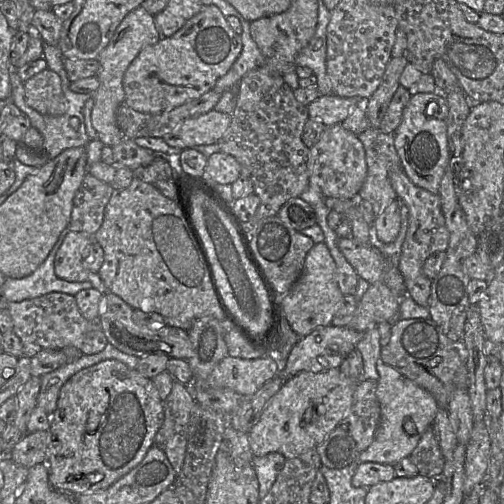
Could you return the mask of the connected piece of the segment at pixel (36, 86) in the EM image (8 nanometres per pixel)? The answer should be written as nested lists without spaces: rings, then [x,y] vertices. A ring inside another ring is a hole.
[[[49,68],[24,82],[25,101],[42,115],[61,116],[67,110],[67,101],[60,76]]]

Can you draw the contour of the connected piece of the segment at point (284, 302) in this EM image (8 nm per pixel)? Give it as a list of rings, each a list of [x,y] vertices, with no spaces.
[[[324,242],[316,243],[307,253],[301,275],[292,288],[280,296],[282,311],[292,330],[300,337],[331,324],[343,294],[337,282],[336,265]]]

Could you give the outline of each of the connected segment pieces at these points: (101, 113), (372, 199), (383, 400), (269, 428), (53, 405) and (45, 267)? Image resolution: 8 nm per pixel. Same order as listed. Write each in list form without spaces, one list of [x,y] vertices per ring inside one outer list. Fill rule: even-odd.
[[[142,6],[128,13],[116,28],[108,45],[98,56],[99,70],[96,76],[100,81],[99,88],[91,96],[94,104],[91,111],[93,128],[97,132],[98,139],[107,146],[114,146],[123,140],[123,133],[117,124],[117,110],[125,100],[123,77],[131,62],[140,51],[156,44],[161,35],[156,27],[154,16],[148,13]]]
[[[371,126],[357,135],[364,146],[367,162],[367,175],[358,198],[372,205],[375,217],[398,199],[390,181],[390,172],[401,169],[394,135],[383,134]]]
[[[381,359],[377,361],[376,368],[379,373],[376,396],[380,404],[380,422],[372,443],[358,454],[357,460],[394,466],[401,459],[410,457],[422,434],[432,427],[439,405],[431,393]]]
[[[339,368],[319,373],[304,371],[288,377],[267,403],[259,421],[247,433],[253,455],[262,457],[271,452],[278,452],[288,460],[299,456],[308,449],[316,448],[348,414],[357,383],[346,377]],[[309,407],[314,407],[314,416],[310,421],[305,421],[304,414]]]
[[[108,342],[101,352],[92,355],[83,354],[78,360],[66,363],[58,369],[43,375],[37,397],[37,406],[42,408],[49,416],[52,415],[57,408],[62,386],[80,370],[108,359],[118,360],[135,370],[139,360],[136,356],[121,352]]]
[[[69,226],[62,231],[45,261],[32,274],[20,279],[6,278],[1,289],[1,298],[8,302],[22,302],[52,292],[75,296],[79,291],[91,288],[91,281],[68,282],[54,273],[55,255],[69,231]]]

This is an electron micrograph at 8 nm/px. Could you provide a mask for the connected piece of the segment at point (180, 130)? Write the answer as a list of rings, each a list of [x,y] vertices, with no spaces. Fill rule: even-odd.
[[[212,109],[177,125],[163,139],[175,149],[217,143],[224,136],[232,121],[232,115]]]

